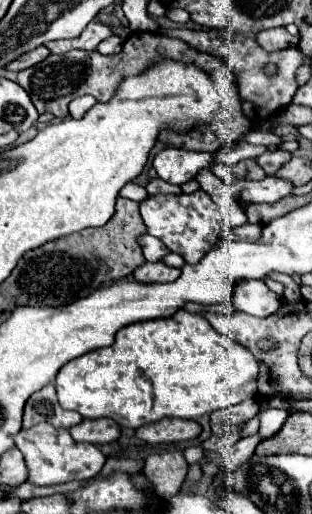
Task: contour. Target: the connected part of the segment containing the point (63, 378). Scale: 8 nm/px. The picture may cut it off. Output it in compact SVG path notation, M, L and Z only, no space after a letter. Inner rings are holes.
M177 310L173 316L133 322L117 332L115 344L97 348L71 362L67 362L57 374L57 396L65 410L75 410L83 418L111 418L123 428L141 428L161 418L187 418L195 420L203 414L235 406L257 392L257 362L253 354L211 328L203 316Z

